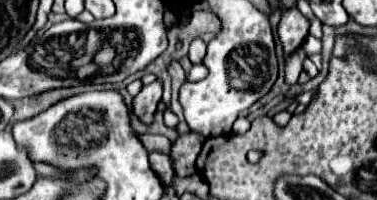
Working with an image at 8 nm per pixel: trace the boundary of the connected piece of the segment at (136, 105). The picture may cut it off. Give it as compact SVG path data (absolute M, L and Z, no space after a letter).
M160 80L144 86L140 90L140 94L134 96L134 100L132 100L134 116L138 116L146 126L150 126L154 122L154 112L156 112L160 98L162 98L162 82Z

